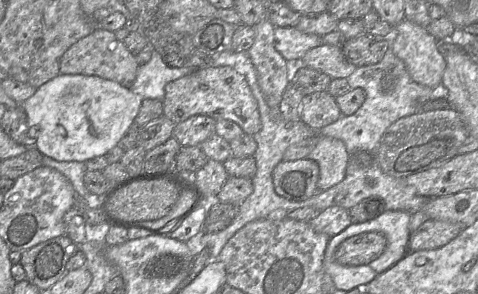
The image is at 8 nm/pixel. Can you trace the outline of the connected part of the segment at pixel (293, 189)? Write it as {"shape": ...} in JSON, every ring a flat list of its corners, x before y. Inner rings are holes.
{"shape":[[311,159,281,161,273,170,275,192,291,201,302,201,317,191,319,166]]}

